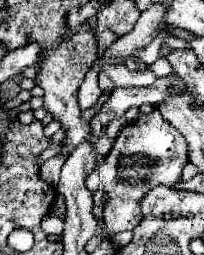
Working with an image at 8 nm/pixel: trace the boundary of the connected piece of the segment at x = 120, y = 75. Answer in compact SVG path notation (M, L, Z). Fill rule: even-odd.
M117 64L117 66L107 66L103 68L107 72L107 76L113 80L115 86L125 86L125 88L133 88L133 86L147 86L153 80L157 80L157 76L149 70L145 72L131 72L125 64Z

